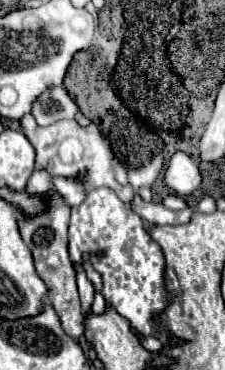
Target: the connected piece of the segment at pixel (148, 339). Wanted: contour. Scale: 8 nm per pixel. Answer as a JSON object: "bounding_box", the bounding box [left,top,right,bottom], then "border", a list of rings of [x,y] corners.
{"bounding_box":[132,329,163,353],"border":[[[132,329],[132,332],[138,334],[140,336],[140,340],[142,345],[150,352],[155,353],[159,352],[163,347],[163,342],[155,338],[154,336],[142,336],[136,329]]]}

